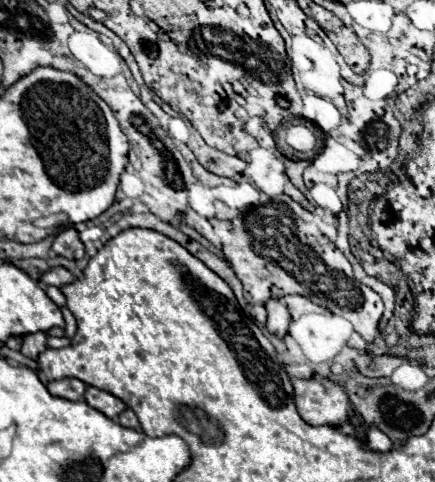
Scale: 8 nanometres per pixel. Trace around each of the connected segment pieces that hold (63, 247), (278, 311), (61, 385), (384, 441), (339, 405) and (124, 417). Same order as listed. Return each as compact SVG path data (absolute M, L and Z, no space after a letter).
M70 226L70 228L64 228L64 230L54 238L52 250L54 250L58 256L70 258L70 260L80 260L80 258L84 256L84 244L80 242L78 232L76 232L72 226Z
M268 300L266 310L268 310L268 322L266 322L268 332L278 338L284 338L288 334L288 324L290 324L288 308L282 304L282 300Z
M62 378L56 382L48 382L48 390L52 396L60 396L66 400L84 400L86 384L78 378Z
M372 426L368 430L368 446L374 452L388 452L394 444L392 444L392 440L384 432L380 432L376 426Z
M320 376L310 380L292 378L292 384L298 412L308 424L338 428L350 418L352 404L340 384Z
M126 408L120 416L118 416L118 422L122 424L122 426L126 426L126 428L134 428L134 430L140 430L140 422L138 422L138 418L136 418L136 414L130 410L130 408Z

